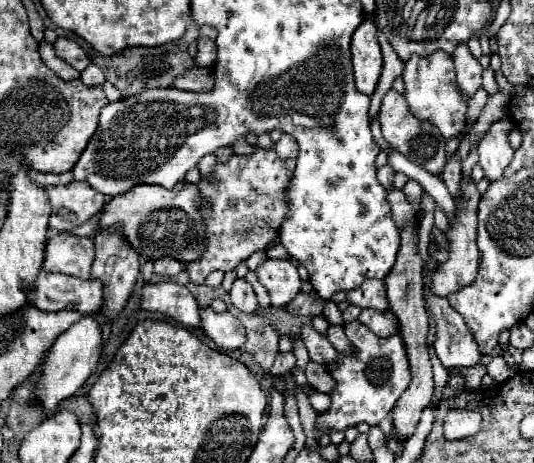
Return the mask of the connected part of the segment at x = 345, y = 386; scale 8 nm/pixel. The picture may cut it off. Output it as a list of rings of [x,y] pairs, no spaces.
[[[359,322],[345,324],[345,334],[357,348],[357,356],[339,354],[339,364],[331,370],[337,386],[331,392],[329,414],[321,414],[315,422],[321,432],[327,432],[329,428],[345,430],[359,422],[367,422],[369,426],[379,424],[393,410],[395,402],[411,382],[411,370],[407,370],[407,354],[403,354],[403,338],[399,338],[399,334],[391,334],[391,338],[375,338],[375,334],[367,332]]]

